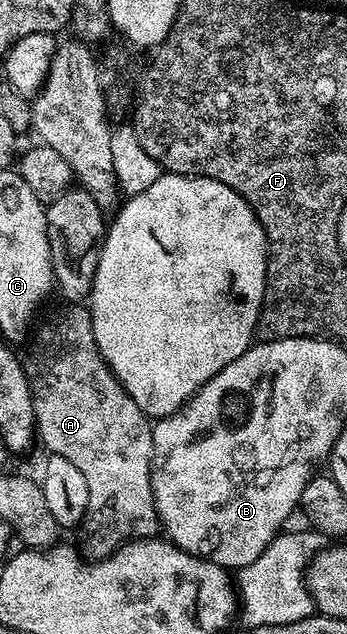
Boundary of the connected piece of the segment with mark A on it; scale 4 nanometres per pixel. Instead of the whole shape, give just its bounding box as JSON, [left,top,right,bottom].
[23,301,161,561]

